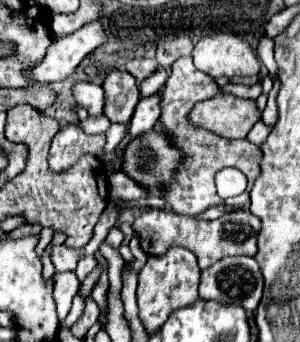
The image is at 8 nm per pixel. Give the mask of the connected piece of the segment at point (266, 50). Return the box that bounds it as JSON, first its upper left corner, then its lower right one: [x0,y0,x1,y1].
[256,34,278,79]

